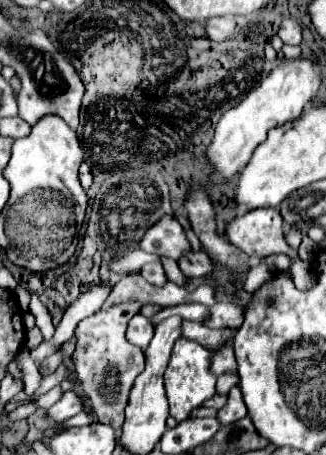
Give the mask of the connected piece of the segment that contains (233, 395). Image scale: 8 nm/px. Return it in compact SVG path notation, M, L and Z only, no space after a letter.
M233 386L233 388L229 390L229 400L227 400L227 404L219 410L217 418L221 420L221 424L231 424L231 422L241 420L245 414L247 414L247 406L245 406L245 402L243 402L243 392L241 392L239 386Z

